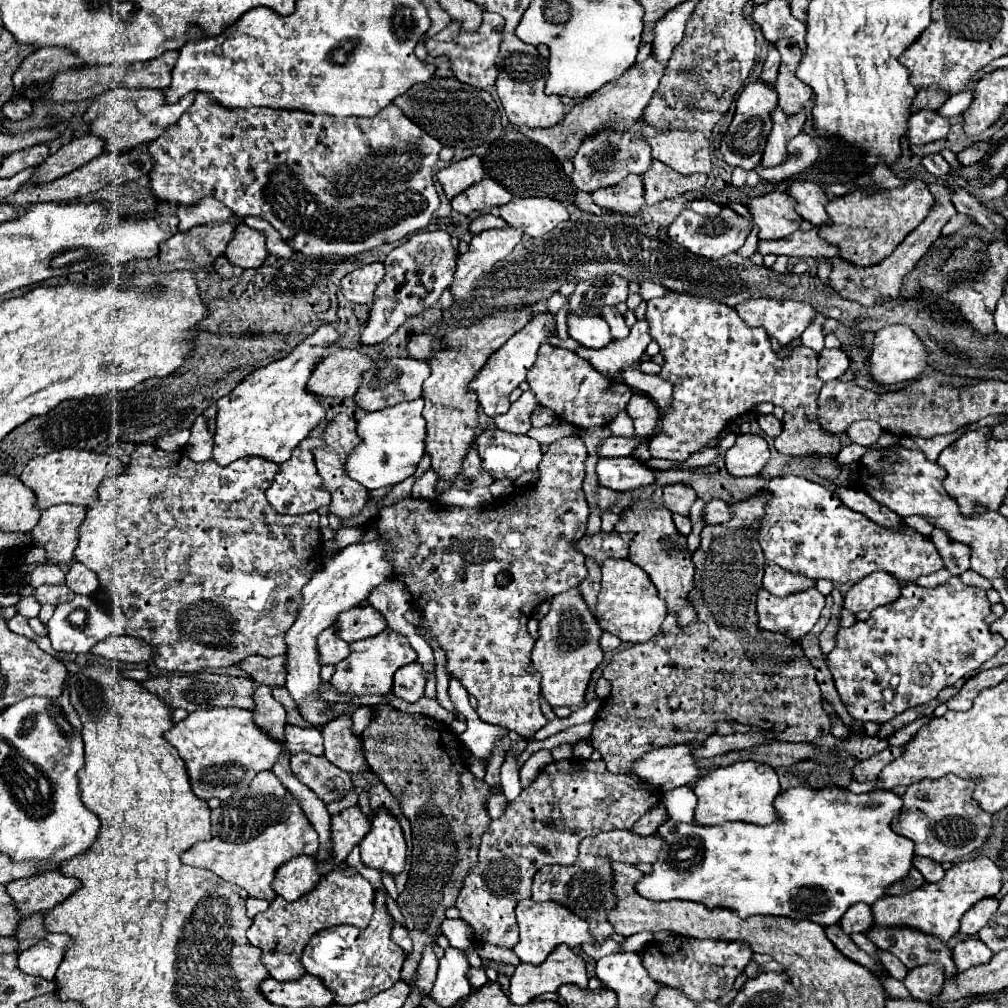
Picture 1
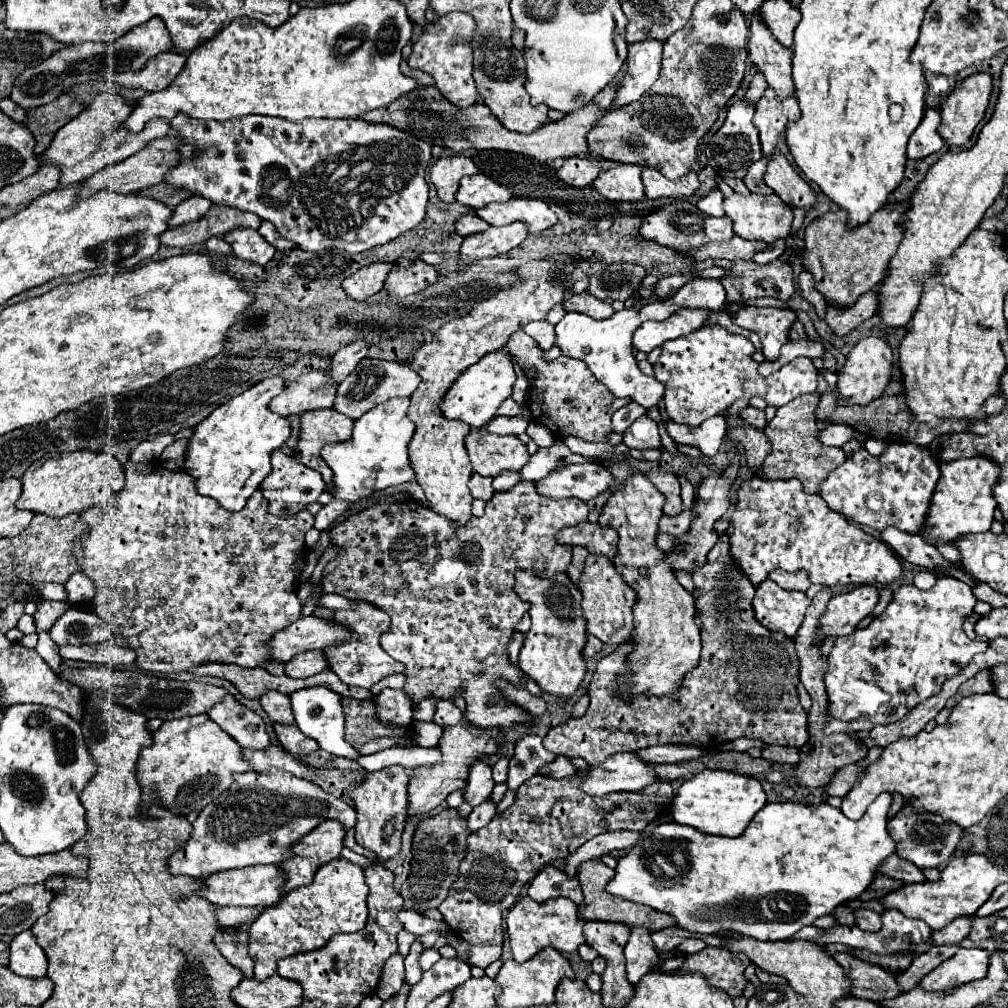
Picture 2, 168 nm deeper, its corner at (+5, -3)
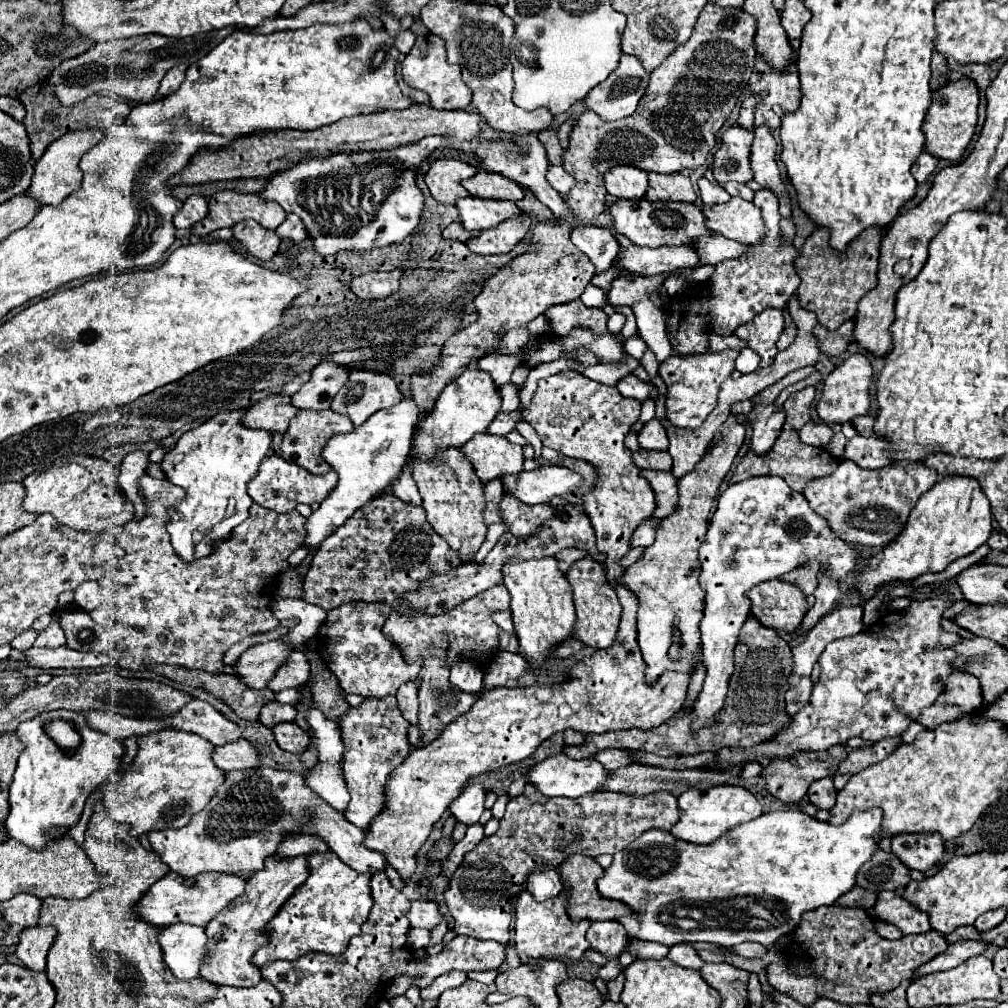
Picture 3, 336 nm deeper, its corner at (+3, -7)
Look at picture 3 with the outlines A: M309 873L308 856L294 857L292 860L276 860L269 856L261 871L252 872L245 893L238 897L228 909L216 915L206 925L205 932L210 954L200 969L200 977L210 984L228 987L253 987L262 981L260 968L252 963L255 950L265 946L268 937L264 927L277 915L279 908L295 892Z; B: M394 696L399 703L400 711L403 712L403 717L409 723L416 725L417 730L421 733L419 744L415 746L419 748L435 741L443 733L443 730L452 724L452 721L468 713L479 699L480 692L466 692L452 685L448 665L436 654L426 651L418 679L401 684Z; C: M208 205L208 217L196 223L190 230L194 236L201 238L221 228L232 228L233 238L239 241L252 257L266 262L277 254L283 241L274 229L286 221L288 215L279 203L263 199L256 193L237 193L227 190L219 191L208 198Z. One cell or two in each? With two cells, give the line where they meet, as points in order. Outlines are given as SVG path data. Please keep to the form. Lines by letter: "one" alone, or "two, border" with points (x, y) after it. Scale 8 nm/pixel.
A: one
B: two, border (418, 679), (418, 702), (416, 724)
C: two, border (231, 227), (239, 220), (252, 218), (262, 226), (273, 230)

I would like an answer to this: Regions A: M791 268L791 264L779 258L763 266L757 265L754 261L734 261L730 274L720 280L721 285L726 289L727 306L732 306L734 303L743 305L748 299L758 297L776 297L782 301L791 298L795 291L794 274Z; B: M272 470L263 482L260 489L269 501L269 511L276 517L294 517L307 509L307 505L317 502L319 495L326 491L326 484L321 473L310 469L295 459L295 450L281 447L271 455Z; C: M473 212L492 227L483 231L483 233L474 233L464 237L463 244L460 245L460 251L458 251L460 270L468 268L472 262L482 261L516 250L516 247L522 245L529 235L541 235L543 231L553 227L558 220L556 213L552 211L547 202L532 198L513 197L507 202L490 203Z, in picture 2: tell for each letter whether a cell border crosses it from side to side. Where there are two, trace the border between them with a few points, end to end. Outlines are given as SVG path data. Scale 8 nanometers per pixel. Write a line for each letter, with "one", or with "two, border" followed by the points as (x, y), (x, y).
A: one
B: one
C: two, border (492, 227), (519, 220), (525, 226), (528, 235)

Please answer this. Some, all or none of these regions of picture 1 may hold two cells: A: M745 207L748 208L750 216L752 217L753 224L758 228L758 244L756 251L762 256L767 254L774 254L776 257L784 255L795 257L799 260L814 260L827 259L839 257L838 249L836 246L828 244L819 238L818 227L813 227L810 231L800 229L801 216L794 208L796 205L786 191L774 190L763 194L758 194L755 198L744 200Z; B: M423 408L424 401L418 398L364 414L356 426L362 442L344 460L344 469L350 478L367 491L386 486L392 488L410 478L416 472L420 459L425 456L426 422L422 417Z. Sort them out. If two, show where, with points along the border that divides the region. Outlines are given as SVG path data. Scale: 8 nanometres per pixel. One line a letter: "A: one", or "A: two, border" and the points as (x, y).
A: two, border (799, 229), (797, 228), (785, 237), (777, 239), (758, 239)
B: one

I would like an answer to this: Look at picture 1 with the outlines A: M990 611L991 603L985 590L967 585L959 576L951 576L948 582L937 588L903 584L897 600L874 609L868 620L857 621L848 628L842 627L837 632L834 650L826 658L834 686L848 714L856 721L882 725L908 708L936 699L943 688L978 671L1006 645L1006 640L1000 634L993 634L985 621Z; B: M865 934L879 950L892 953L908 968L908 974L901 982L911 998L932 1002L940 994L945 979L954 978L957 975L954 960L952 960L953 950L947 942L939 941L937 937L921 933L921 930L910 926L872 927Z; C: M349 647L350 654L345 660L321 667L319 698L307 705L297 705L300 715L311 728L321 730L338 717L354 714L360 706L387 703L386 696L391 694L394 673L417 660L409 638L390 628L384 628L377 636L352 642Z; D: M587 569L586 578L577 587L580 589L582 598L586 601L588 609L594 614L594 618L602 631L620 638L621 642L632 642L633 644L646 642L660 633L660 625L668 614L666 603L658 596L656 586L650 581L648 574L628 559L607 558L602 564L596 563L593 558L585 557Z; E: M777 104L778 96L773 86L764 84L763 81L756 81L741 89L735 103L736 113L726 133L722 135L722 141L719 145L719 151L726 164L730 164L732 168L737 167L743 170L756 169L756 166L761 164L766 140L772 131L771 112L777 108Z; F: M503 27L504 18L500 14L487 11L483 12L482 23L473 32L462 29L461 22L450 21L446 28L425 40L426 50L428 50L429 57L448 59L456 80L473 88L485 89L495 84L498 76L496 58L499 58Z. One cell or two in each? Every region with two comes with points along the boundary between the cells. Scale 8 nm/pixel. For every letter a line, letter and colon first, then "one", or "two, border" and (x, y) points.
A: one
B: two, border (908, 970), (924, 963), (937, 962), (943, 968), (945, 978)
C: two, border (335, 665), (330, 683), (339, 692), (349, 692), (354, 695), (372, 693), (385, 696)
D: two, border (601, 564), (599, 566), (599, 590), (596, 594), (595, 610), (592, 612)
E: one
F: one

